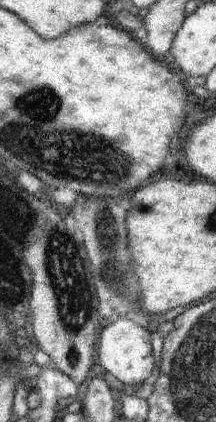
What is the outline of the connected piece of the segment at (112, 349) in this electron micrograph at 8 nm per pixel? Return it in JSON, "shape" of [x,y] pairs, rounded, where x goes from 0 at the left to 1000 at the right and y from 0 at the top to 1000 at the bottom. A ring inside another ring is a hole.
{"shape":[[[560,754],[537,765],[509,765],[454,787],[440,848],[491,882],[528,889],[528,896],[602,927],[648,917],[713,874],[699,780],[667,780],[611,761]]]}

